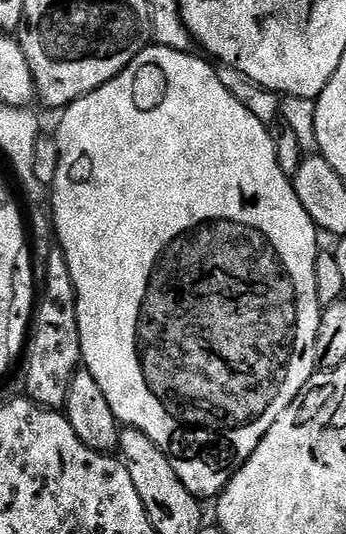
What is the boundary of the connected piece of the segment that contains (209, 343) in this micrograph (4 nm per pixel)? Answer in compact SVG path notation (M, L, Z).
M158 45L144 47L143 52L117 77L113 77L93 93L81 97L76 103L71 103L62 112L62 115L63 120L59 123L59 135L57 134L59 145L57 177L49 184L49 199L51 195L49 214L53 220L54 238L57 240L58 250L63 251L65 261L69 261L69 273L73 273L73 285L77 289L77 297L79 298L77 301L77 329L81 337L82 366L91 374L93 381L97 381L97 385L101 385L101 393L105 393L105 401L109 401L109 409L113 409L120 424L123 427L132 427L145 433L145 437L149 437L149 441L153 441L153 445L162 449L165 457L169 457L169 461L173 465L173 473L177 473L177 477L181 477L181 485L185 485L185 489L189 489L189 493L193 493L203 501L211 498L214 500L223 494L227 482L238 473L239 469L245 465L247 458L255 452L257 445L265 437L265 433L269 433L273 421L277 421L277 417L281 417L281 413L285 413L285 409L289 409L289 405L296 402L302 395L304 385L309 382L317 370L315 346L317 345L319 322L323 313L317 297L317 269L315 266L321 250L321 244L319 244L321 232L309 217L309 213L305 213L305 205L301 205L301 197L297 197L292 176L286 175L281 169L277 139L274 134L271 136L267 132L270 131L268 124L257 121L257 117L253 117L253 113L249 113L249 109L245 109L245 105L241 105L241 101L237 101L237 97L233 97L229 93L229 89L225 89L225 85L221 85L218 70L214 66L211 68L209 64L202 63L195 56L195 53L174 51Z

